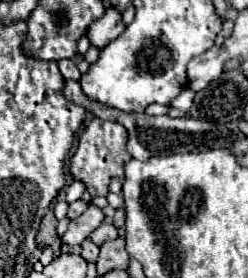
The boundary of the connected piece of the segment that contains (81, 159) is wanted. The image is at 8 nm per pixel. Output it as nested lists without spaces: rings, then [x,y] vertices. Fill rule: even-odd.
[[[91,119],[87,123],[87,127],[83,129],[83,133],[79,137],[77,151],[75,151],[75,155],[71,157],[71,163],[69,163],[69,171],[75,179],[85,183],[91,197],[99,197],[99,195],[105,197],[109,193],[111,179],[123,177],[123,165],[131,159],[125,145],[127,145],[127,133],[125,133],[125,127],[121,123]]]

